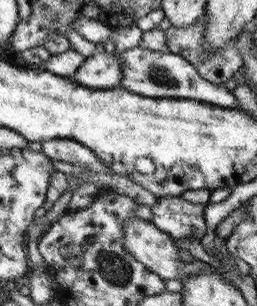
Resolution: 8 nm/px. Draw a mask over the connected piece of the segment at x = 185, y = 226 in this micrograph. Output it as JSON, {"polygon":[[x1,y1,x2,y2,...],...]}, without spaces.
{"polygon":[[162,196,148,207,152,212,151,223,175,242,201,239,204,235,204,205,189,203,176,196]]}

